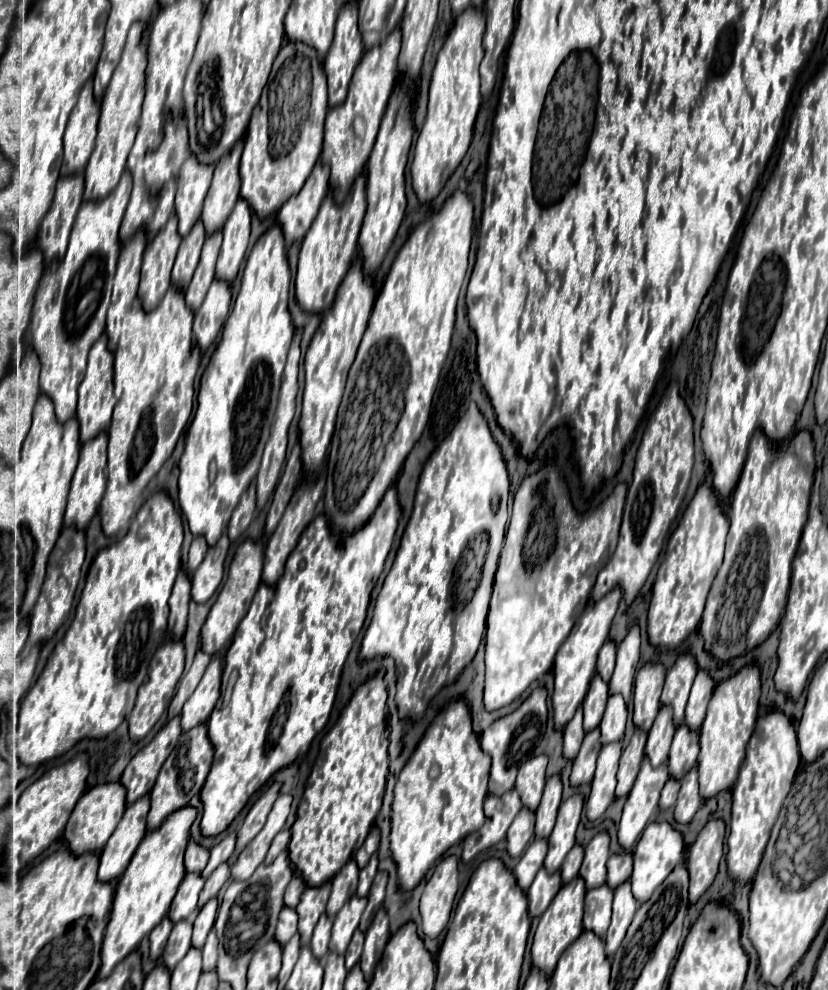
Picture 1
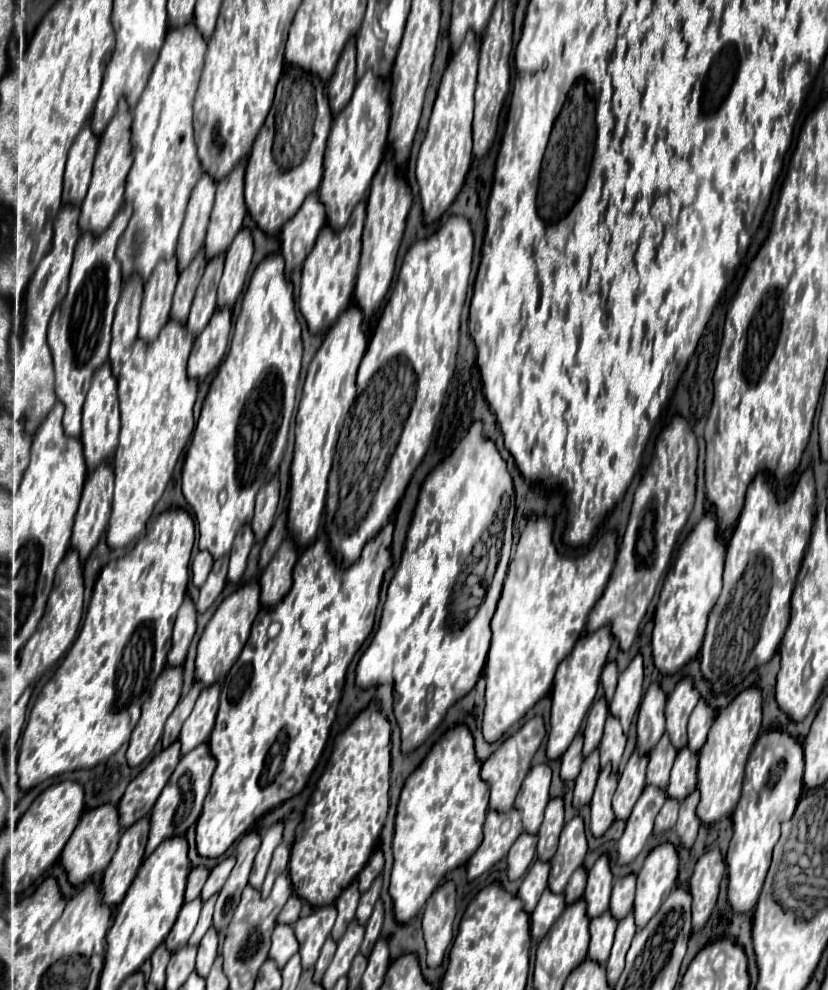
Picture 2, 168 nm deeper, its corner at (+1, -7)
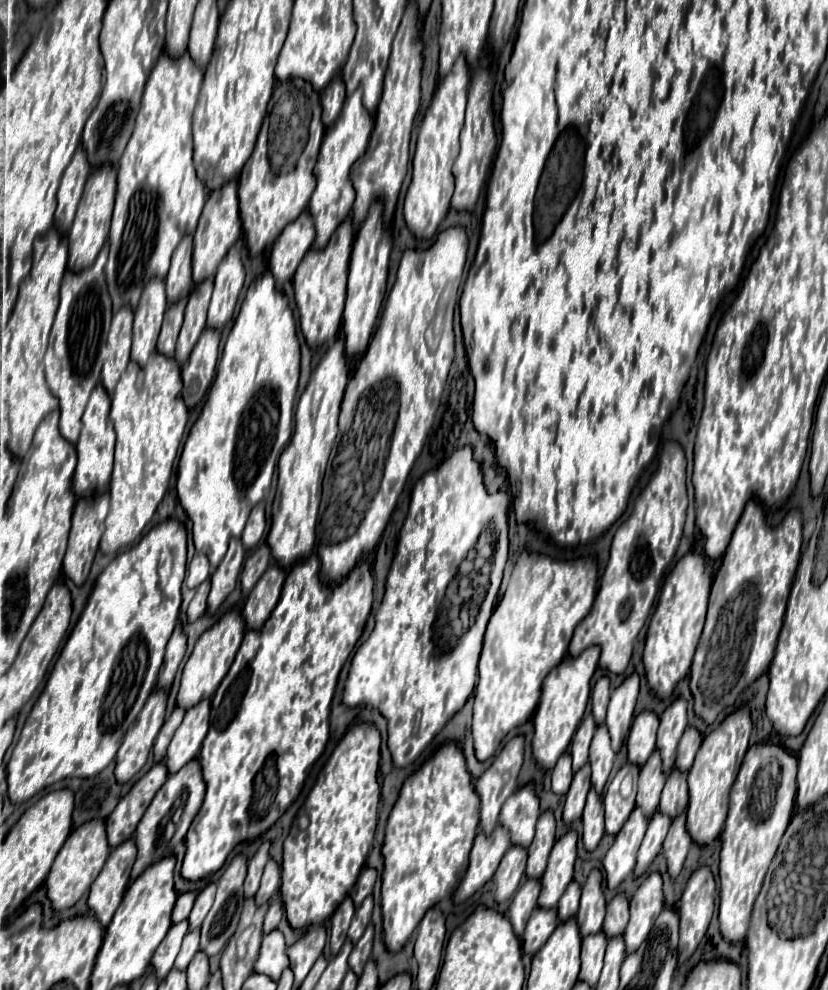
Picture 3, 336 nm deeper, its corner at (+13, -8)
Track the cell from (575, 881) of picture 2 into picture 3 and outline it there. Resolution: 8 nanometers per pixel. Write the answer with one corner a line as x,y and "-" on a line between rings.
571,882
565,890
565,894
559,900
557,912
559,912
559,922
569,920
571,916
577,916
579,910
579,898
581,898
581,886
577,882

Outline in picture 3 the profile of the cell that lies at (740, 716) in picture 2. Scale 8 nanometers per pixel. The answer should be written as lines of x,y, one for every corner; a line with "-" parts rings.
743,706
737,712
729,714
709,736
703,738
695,764
689,770
689,810
687,810
687,832
699,846
711,844
721,836
729,810
729,792
739,774
743,756
749,748
749,736
751,736
751,716
749,708

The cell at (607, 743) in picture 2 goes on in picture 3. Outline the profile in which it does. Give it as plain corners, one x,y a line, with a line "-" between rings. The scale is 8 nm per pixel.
599,726
595,736
593,736
593,742
591,742
591,752
589,752
589,764
593,768
593,774
591,774
591,784
593,788
601,794
605,784
607,784
607,778
611,774
611,768
613,768
613,756
615,752
611,750
611,740
609,740
609,732
607,732
607,726

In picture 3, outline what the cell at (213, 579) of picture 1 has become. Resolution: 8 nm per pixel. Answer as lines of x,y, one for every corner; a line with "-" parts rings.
205,580
197,588
197,592
195,592
195,596
193,596
191,604
189,604
189,610
187,610
189,622
195,622
197,618
201,618
205,614
205,610
207,610
207,594
209,594
209,580

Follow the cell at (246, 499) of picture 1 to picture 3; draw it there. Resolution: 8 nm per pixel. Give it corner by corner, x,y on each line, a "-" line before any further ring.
233,538
229,542
229,550
227,550
223,562
211,576
211,592
209,592
209,600
207,600
207,608
209,608
211,616
217,614
219,606
235,590
243,560
245,560
245,548
243,548
241,540

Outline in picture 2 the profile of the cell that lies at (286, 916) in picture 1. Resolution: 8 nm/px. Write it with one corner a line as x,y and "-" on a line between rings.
279,923
273,931
273,945
271,945
269,957
279,965
279,969
283,969
289,957
297,953
297,949
299,949
299,943
295,939
293,927

